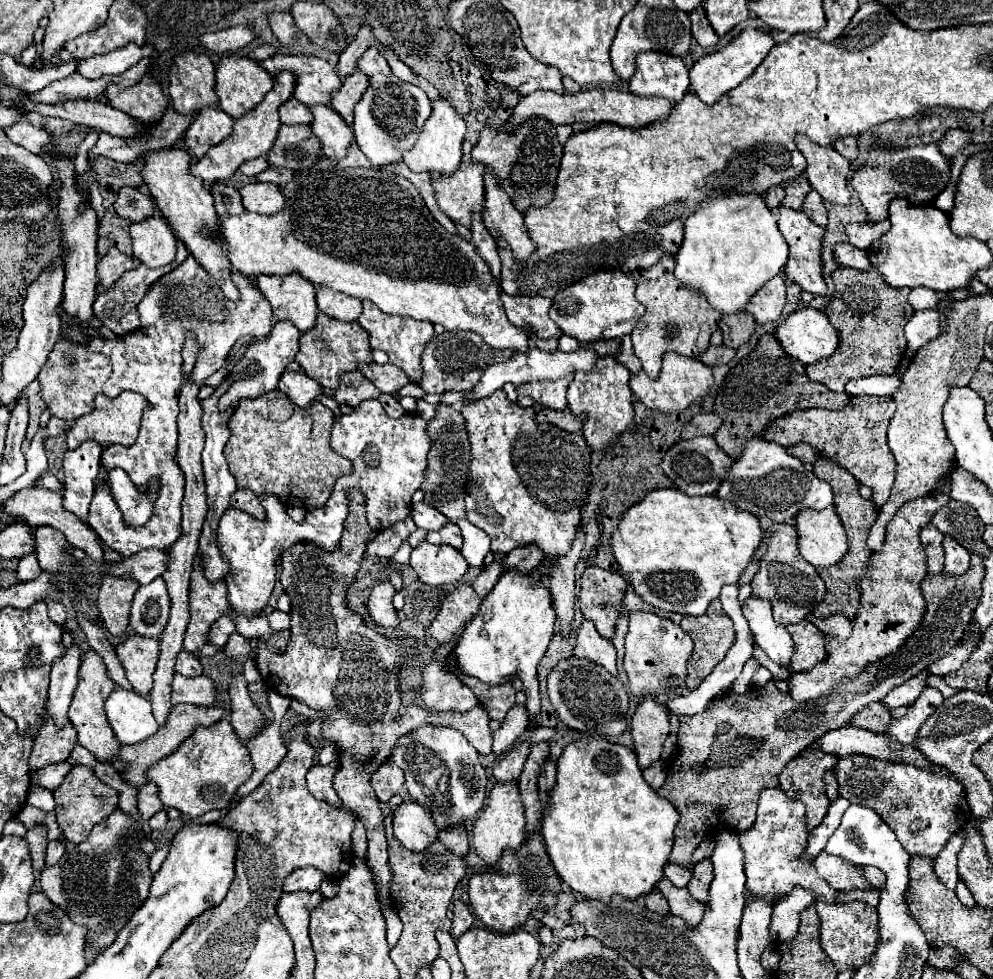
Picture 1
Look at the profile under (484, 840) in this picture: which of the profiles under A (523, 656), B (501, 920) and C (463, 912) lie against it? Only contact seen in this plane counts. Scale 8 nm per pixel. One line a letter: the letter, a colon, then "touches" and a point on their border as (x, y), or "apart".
A: apart
B: touches (504, 851)
C: apart

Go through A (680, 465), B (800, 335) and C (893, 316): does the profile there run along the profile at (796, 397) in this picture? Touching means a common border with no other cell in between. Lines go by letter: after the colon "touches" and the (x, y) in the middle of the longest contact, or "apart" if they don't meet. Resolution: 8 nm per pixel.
A: touches (720, 448)
B: touches (787, 352)
C: touches (821, 382)

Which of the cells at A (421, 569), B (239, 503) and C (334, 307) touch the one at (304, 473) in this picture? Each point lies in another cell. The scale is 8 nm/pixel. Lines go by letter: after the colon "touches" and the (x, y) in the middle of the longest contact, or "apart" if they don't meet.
A: apart
B: touches (248, 490)
C: apart

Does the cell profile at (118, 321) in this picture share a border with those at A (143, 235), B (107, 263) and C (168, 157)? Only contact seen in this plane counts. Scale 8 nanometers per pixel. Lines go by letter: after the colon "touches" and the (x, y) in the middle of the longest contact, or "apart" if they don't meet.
A: touches (164, 265)
B: touches (120, 277)
C: touches (184, 244)

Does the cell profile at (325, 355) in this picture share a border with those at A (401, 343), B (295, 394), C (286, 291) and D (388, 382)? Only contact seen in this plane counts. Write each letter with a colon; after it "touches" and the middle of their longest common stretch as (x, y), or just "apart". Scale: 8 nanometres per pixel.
A: touches (367, 334)
B: touches (311, 377)
C: touches (314, 325)
D: touches (363, 362)

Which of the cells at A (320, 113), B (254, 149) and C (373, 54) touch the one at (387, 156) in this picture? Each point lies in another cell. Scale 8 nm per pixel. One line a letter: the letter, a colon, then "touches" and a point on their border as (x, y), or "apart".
A: touches (353, 133)
B: apart
C: touches (380, 73)

